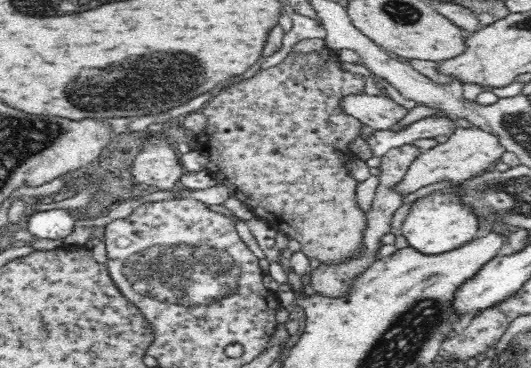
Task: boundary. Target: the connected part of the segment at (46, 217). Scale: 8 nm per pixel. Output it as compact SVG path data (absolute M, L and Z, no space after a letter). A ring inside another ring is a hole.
M66 209L26 213L26 231L40 239L63 241L76 229L74 218Z

